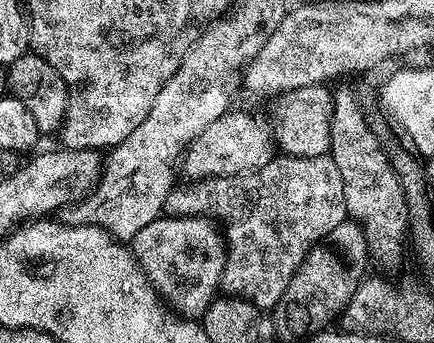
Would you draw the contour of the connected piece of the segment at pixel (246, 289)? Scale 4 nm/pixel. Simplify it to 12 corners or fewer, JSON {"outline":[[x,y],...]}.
{"outline":[[331,155],[298,158],[226,234],[220,288],[275,309],[346,219]]}

